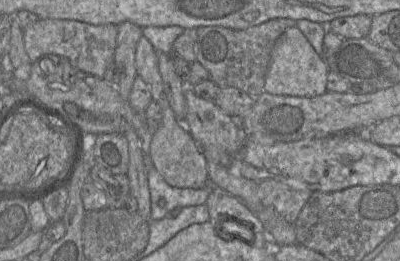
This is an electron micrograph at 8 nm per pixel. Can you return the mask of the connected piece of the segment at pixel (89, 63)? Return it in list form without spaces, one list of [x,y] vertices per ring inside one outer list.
[[[39,19],[23,30],[24,47],[33,62],[46,55],[64,57],[76,69],[103,78],[107,68],[114,63],[117,44],[117,26],[93,25],[70,19]]]

